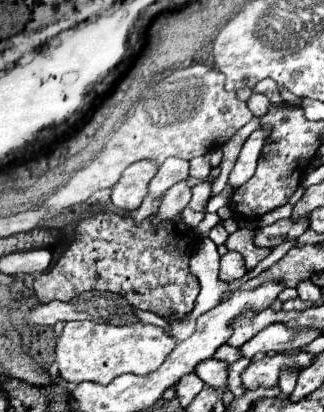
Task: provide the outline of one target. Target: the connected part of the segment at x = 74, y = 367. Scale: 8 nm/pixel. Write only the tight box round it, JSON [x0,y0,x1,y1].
[56,322,176,384]

